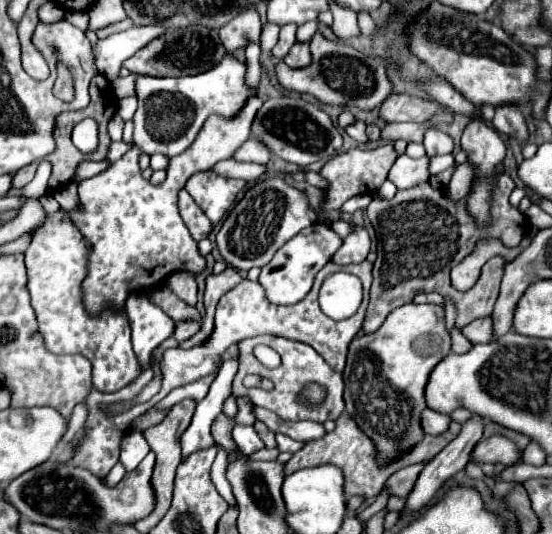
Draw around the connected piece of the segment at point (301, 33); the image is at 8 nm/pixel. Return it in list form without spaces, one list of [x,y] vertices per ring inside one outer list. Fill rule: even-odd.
[[[314,20],[314,22],[306,22],[306,24],[298,26],[296,40],[298,40],[298,42],[308,42],[308,40],[314,36],[316,30],[318,30],[318,20]]]

